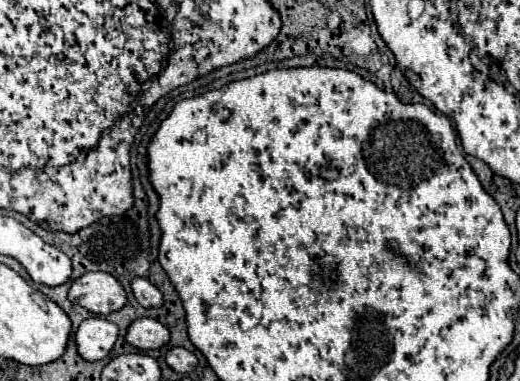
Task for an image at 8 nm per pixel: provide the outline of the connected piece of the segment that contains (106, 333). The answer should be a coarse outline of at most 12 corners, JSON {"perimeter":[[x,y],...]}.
{"perimeter":[[103,317],[85,319],[77,349],[87,361],[109,355],[119,327]]}

